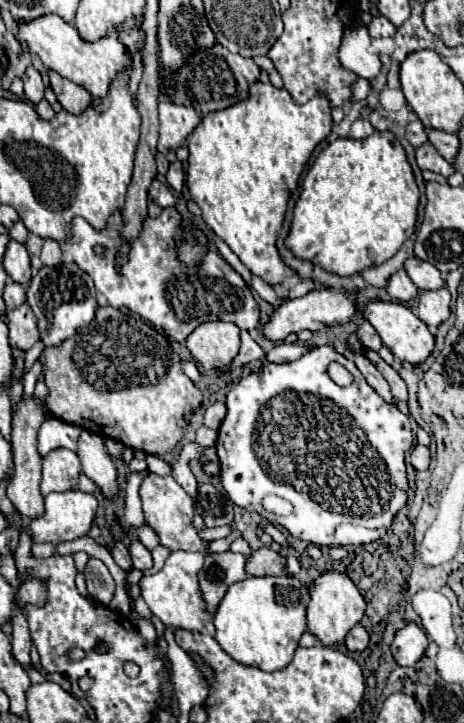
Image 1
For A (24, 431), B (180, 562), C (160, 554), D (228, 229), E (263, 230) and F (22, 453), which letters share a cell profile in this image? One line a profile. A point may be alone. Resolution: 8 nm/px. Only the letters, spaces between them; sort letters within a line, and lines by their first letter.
A F
B
C
D E

